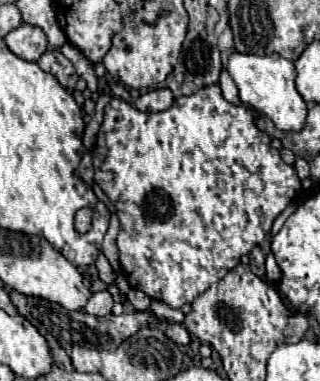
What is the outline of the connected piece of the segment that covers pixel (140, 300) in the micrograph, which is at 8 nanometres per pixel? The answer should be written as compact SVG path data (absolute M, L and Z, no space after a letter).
M132 288L130 292L128 292L128 302L136 308L136 310L148 310L148 306L150 306L150 302L152 302L152 298L148 298L142 290L136 290L136 288Z

